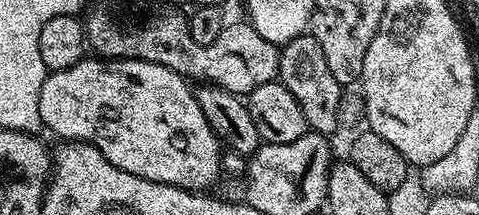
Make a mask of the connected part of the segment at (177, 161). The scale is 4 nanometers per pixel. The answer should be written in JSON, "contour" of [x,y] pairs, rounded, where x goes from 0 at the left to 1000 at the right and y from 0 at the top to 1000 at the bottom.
{"contour":[[[173,274],[159,293],[148,321],[134,330],[111,330],[98,353],[92,405],[84,423],[84,567],[90,586],[98,581],[117,633],[129,637],[138,656],[175,656],[198,674],[251,795],[267,795],[286,823],[332,842],[344,860],[365,860],[378,879],[399,888],[430,888],[438,856],[463,805],[463,712],[468,679],[447,623],[447,600],[438,586],[434,553],[426,544],[426,516],[418,507],[418,479],[403,409],[395,414],[390,363],[378,358],[374,340],[361,340],[351,312],[328,302],[315,284],[273,284],[269,274]]]}

